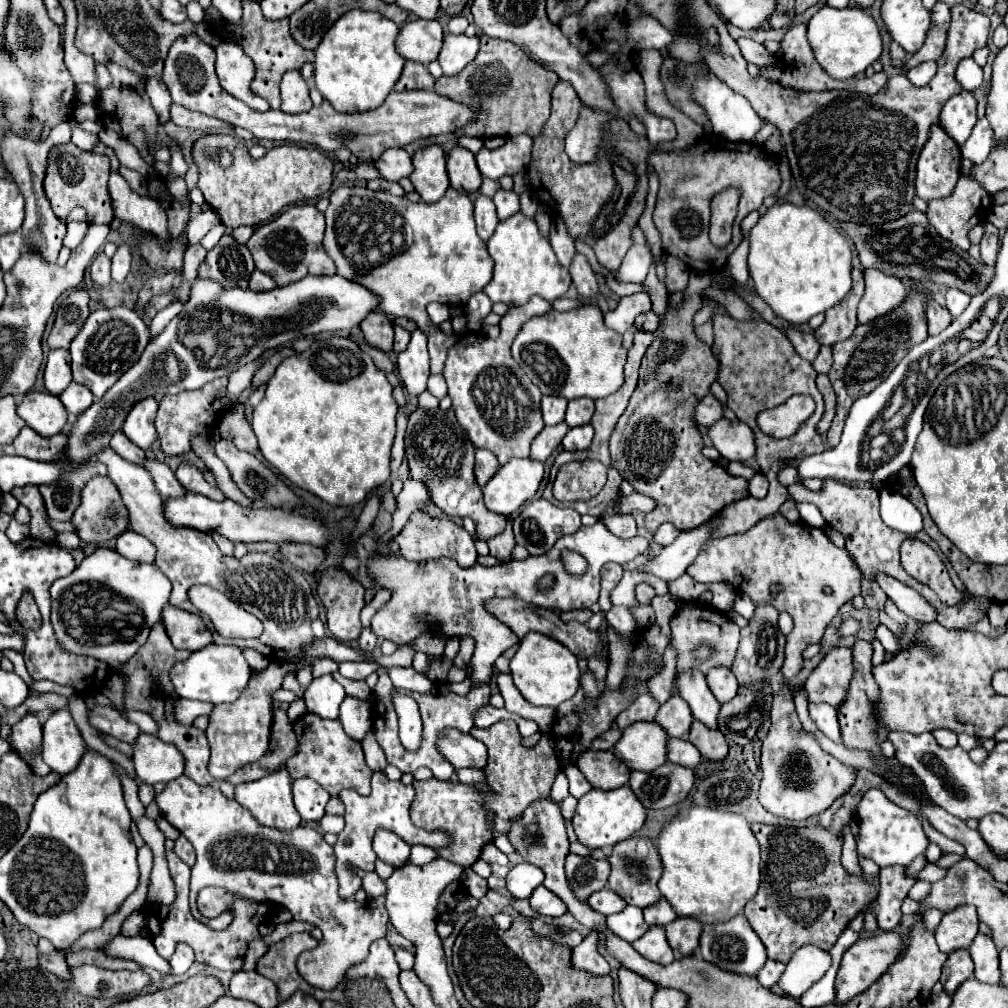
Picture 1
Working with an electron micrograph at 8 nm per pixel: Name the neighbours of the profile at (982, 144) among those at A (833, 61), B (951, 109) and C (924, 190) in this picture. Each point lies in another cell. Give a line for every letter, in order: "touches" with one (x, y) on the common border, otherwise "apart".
A: apart
B: touches (969, 134)
C: touches (960, 152)

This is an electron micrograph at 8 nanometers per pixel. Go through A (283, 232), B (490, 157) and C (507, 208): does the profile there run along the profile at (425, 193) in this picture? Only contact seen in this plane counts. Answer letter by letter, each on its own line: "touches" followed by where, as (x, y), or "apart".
A: apart
B: apart
C: apart

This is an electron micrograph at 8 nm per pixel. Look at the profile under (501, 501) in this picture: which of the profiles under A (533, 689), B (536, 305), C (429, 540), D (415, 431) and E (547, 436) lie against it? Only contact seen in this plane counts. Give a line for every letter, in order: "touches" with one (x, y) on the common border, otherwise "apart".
A: apart
B: touches (514, 458)
C: apart
D: touches (491, 509)
E: touches (535, 459)

